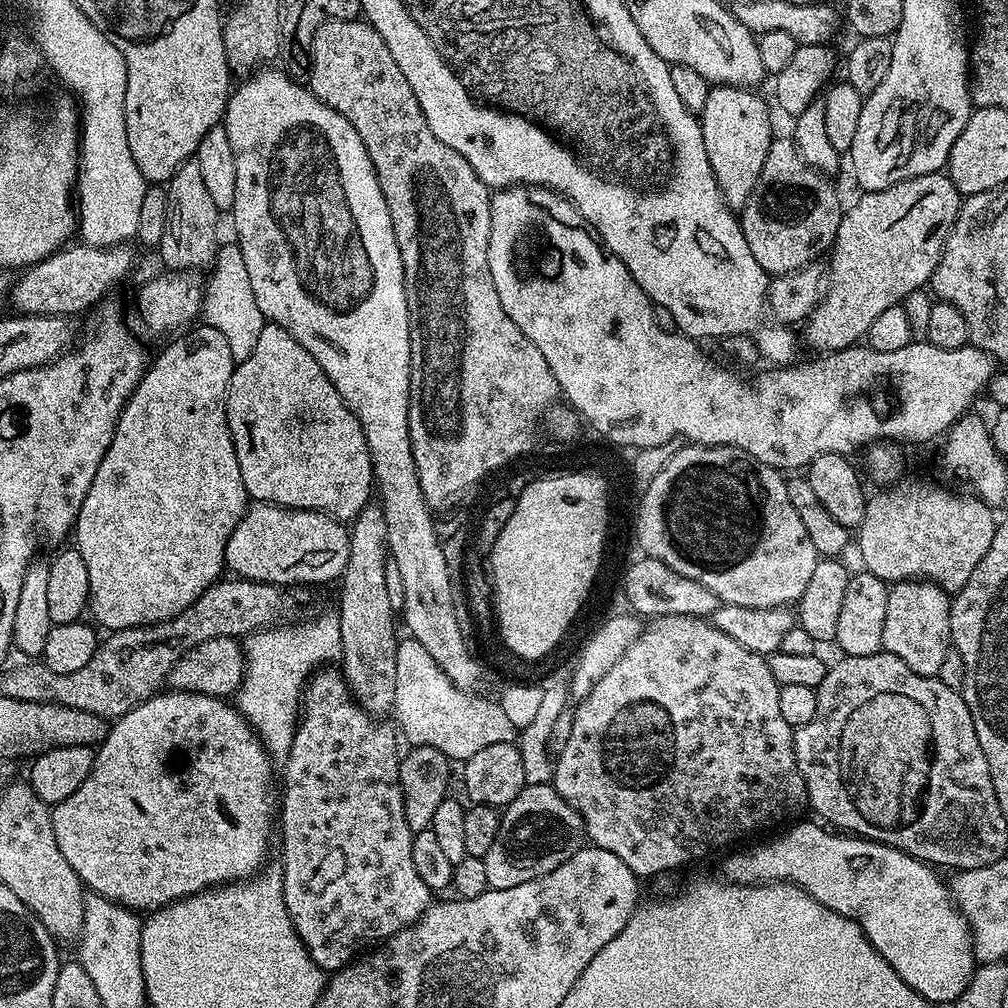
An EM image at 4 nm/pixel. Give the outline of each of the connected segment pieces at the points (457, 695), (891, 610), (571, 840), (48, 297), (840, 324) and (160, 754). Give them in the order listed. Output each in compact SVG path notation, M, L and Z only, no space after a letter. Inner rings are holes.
M411 638L401 639L396 649L398 650L398 683L394 686L394 717L396 716L395 723L398 725L399 735L403 739L405 736L411 747L434 746L434 750L446 754L449 761L463 762L474 758L474 754L478 754L478 750L484 749L485 746L494 746L498 742L510 744L517 739L518 730L514 723L506 718L505 711L500 708L499 703L495 699L483 700L480 696L472 696L476 694L450 682L450 678L440 669L438 662L430 658L422 642Z
M902 580L893 583L888 590L886 622L882 626L883 651L902 658L914 674L939 677L942 661L952 648L950 630L949 593L927 580Z
M551 783L544 785L527 785L520 791L514 802L505 805L501 813L498 835L490 846L490 851L484 857L486 862L486 880L492 889L513 889L522 886L522 882L530 882L534 878L542 878L562 862L566 862L578 849L585 847L586 833L584 823L577 812L570 807L552 787Z
M83 242L65 246L42 262L23 269L20 281L10 288L10 304L26 316L67 316L76 318L87 308L95 309L109 295L119 280L124 280L136 264L136 256L128 244L113 248L95 248ZM73 247L73 248L72 248ZM108 292L108 293L107 293Z
M943 171L898 182L886 190L864 192L861 197L849 212L847 209L841 215L838 234L830 249L832 261L826 264L824 295L802 328L805 342L816 354L840 352L859 345L878 314L890 310L890 306L903 304L906 297L921 291L931 281L962 203L960 191Z
M164 690L159 694L152 696L149 700L144 700L137 708L130 710L126 715L119 717L109 727L107 736L104 737L102 743L95 749L96 761L90 770L90 774L86 778L86 782L82 782L82 786L78 790L74 790L74 794L70 794L70 798L66 798L61 804L55 805L51 809L52 825L54 826L54 838L58 838L58 850L62 850L62 858L66 858L66 862L70 862L70 866L78 875L80 882L91 893L97 896L104 896L108 900L112 900L116 904L121 904L123 908L131 908L137 914L151 914L158 908L164 908L167 904L171 904L174 900L184 900L188 896L193 896L195 892L202 892L205 888L215 888L222 884L231 884L238 880L247 880L248 877L256 875L265 867L264 859L268 856L268 839L274 836L274 804L272 808L272 764L273 757L268 755L268 749L264 747L264 743L260 741L260 735L256 733L254 728L248 725L248 720L241 714L240 709L235 703L229 702L227 699L218 696L207 696L206 694L194 694L193 692L177 692L175 690Z

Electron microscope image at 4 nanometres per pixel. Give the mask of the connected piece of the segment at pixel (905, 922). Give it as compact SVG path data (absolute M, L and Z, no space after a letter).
M793 823L788 826L793 828L785 827L785 832L774 837L769 844L734 853L724 864L723 875L734 884L797 884L803 892L810 894L810 898L822 902L822 906L842 914L842 918L853 920L864 931L874 950L894 966L898 978L933 1006L951 1005L959 1000L972 982L978 961L972 949L972 931L956 907L949 885L940 881L941 873L933 865L907 856L889 844L877 844L855 834L841 834L829 830L823 823L815 823Z

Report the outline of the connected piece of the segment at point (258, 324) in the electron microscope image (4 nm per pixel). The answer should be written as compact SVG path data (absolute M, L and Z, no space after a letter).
M221 243L216 251L216 259L210 265L212 281L206 284L206 293L202 305L203 323L222 330L226 342L230 342L233 357L240 358L258 338L264 329L264 315L258 310L258 301L254 299L254 289L250 287L250 273L246 270L246 262L242 259L239 243Z

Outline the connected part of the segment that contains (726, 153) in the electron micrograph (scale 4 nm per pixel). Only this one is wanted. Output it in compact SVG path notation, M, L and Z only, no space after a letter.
M730 84L709 87L706 106L698 114L710 170L714 170L720 193L733 210L743 208L754 190L774 139L768 104L756 92L759 91L734 88Z

